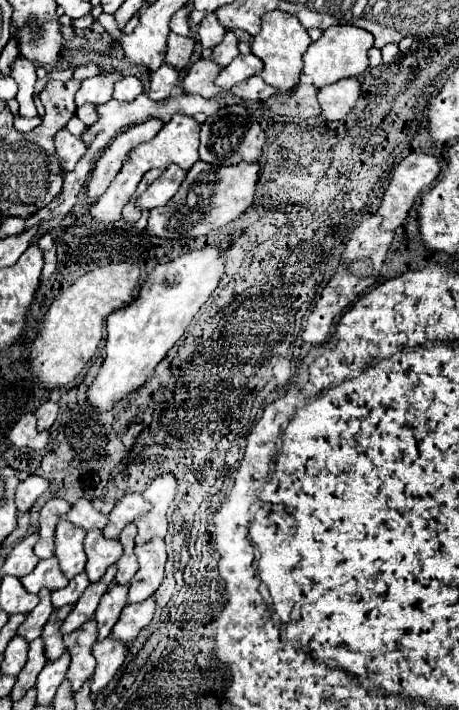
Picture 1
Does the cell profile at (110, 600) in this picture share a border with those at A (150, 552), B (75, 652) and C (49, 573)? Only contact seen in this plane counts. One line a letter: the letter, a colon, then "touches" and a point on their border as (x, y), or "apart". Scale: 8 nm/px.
A: touches (127, 595)
B: touches (96, 628)
C: apart

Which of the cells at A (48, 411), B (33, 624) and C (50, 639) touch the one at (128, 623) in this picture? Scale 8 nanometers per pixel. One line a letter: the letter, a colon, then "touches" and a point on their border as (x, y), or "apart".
A: apart
B: apart
C: apart

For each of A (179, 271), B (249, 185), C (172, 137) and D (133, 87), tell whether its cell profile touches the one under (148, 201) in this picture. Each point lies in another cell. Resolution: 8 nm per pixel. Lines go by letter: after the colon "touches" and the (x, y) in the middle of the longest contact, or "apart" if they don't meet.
A: apart
B: touches (174, 194)
C: touches (175, 164)
D: apart

